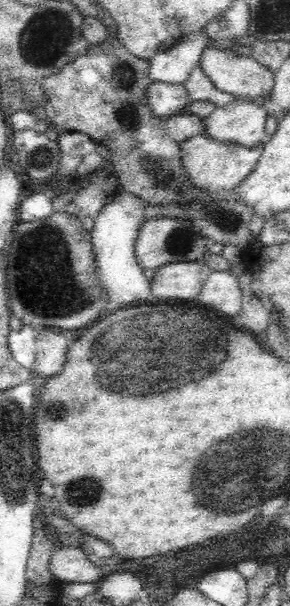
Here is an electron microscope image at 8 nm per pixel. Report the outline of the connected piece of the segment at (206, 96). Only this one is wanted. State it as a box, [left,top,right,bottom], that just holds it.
[184,63,236,107]

